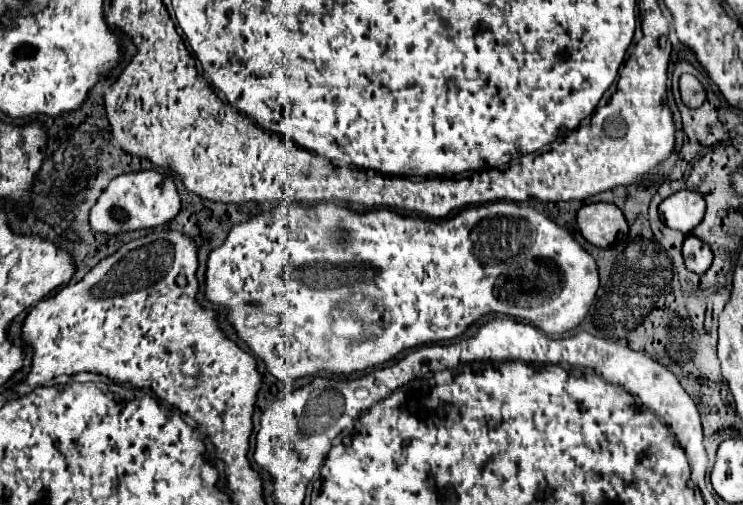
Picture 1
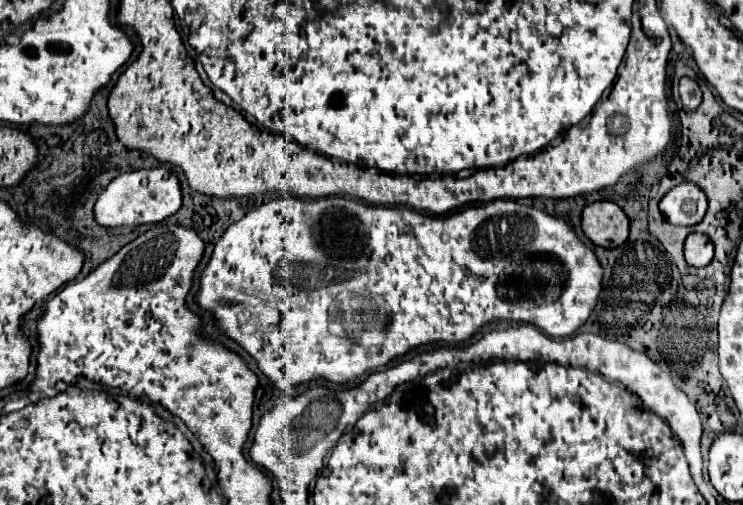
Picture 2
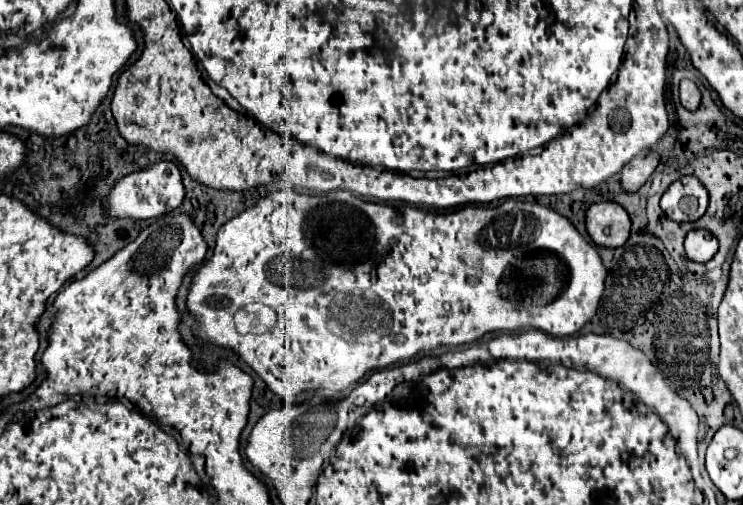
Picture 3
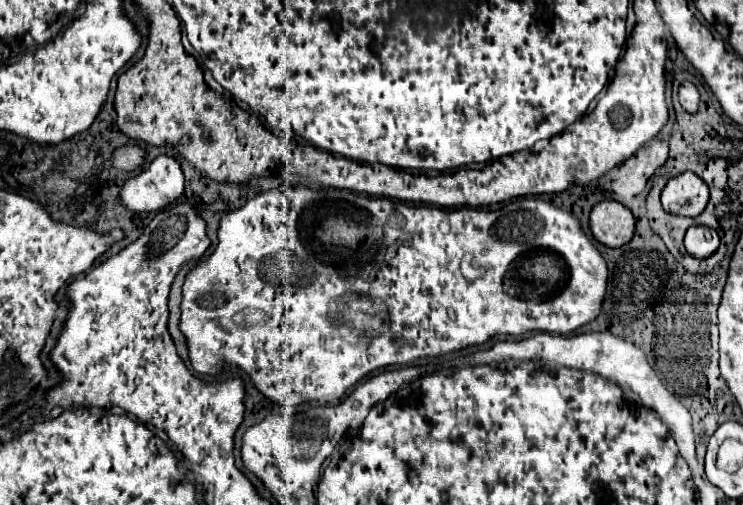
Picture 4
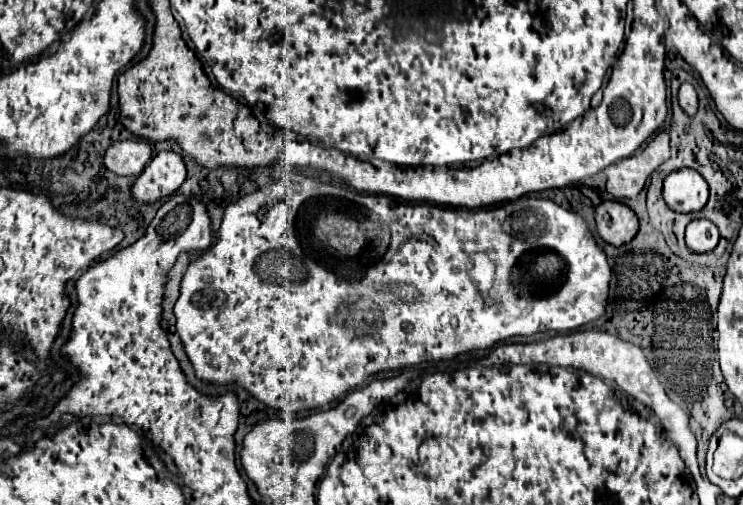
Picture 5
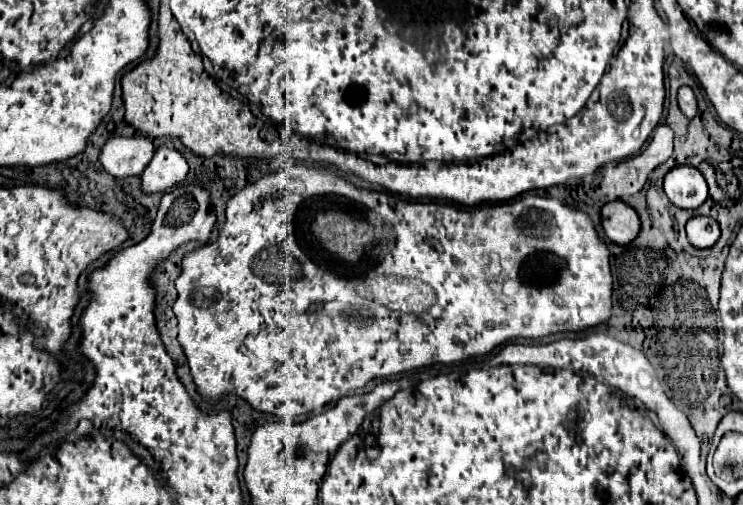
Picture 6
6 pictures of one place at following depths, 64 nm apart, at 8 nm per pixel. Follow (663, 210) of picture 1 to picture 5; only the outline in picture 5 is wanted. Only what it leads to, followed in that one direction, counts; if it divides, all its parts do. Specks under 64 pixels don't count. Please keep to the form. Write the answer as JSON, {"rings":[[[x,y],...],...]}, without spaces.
{"rings":[[[682,168],[678,172],[672,172],[664,180],[662,196],[670,210],[682,212],[682,214],[692,214],[706,206],[708,184],[696,170]]]}

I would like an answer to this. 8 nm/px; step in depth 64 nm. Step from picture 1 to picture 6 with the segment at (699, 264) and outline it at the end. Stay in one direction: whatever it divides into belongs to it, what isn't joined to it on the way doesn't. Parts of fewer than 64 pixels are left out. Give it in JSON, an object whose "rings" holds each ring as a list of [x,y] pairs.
{"rings":[[[694,216],[688,224],[686,224],[686,234],[688,240],[694,248],[710,248],[716,244],[716,240],[720,238],[720,228],[716,224],[714,218],[708,216]]]}

